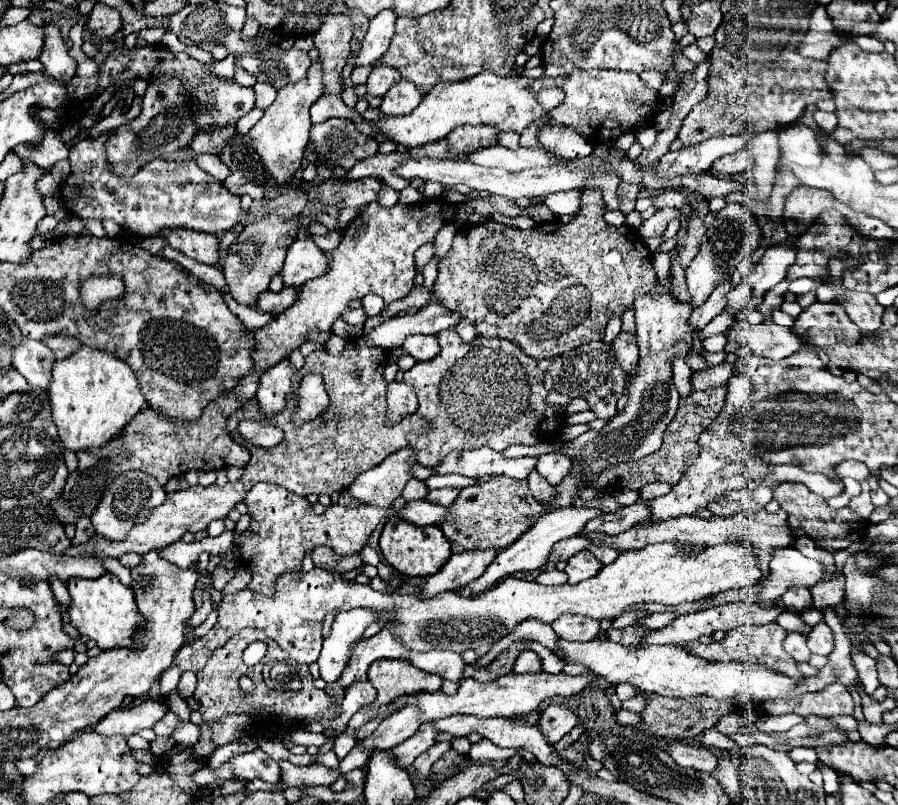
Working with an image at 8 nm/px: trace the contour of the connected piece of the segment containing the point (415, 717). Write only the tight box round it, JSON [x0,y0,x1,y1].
[365,705,421,751]

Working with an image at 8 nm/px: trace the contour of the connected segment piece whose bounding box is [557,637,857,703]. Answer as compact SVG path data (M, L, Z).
M591 639L585 643L573 643L573 641L557 641L557 647L561 651L561 663L563 665L585 665L589 671L605 677L609 683L631 683L637 689L655 691L663 697L671 699L683 699L691 695L713 695L715 699L731 699L737 697L741 703L759 703L763 699L775 699L775 697L795 697L803 695L807 691L821 691L829 683L855 683L857 675L851 667L851 659L845 657L845 639L837 639L833 653L829 655L827 665L819 671L815 677L807 677L805 683L795 683L793 679L775 673L763 665L755 663L707 663L705 659L699 659L691 653L687 653L681 647L675 645L639 645L639 647L625 647L611 639Z

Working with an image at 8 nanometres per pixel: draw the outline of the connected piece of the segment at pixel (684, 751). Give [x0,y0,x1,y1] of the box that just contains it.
[665,741,717,773]

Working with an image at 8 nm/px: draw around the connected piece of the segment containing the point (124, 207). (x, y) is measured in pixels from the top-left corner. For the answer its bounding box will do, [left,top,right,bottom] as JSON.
[63,133,251,237]

